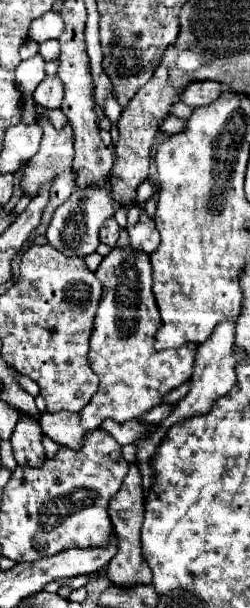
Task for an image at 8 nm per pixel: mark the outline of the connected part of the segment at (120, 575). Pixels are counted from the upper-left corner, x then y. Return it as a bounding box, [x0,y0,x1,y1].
[108,463,152,587]

